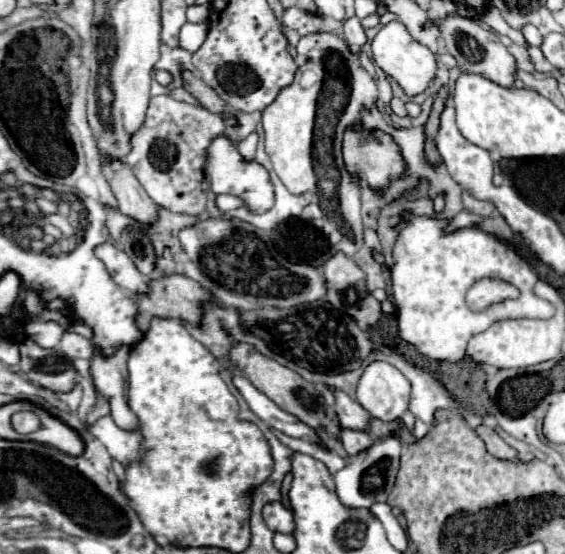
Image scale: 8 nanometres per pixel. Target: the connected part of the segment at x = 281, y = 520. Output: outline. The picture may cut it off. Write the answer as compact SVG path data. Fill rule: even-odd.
M279 501L267 503L267 505L263 507L263 519L265 519L265 525L267 525L271 531L291 533L291 529L295 529L291 511L289 511L287 507L283 507Z

